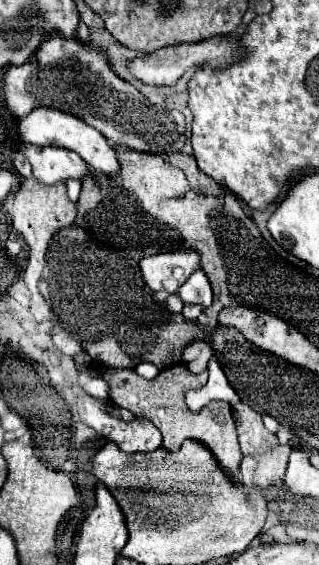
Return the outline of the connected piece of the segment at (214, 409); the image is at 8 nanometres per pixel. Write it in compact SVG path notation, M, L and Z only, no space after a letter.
M175 364L171 368L161 370L155 380L143 380L137 376L135 370L125 370L125 384L133 384L133 400L137 400L137 414L151 420L157 426L157 430L163 434L163 446L167 450L177 450L185 438L195 438L195 440L207 444L213 450L219 464L231 476L235 476L243 454L239 450L231 406L223 404L223 402L213 402L213 404L205 406L199 414L191 414L187 410L187 406L183 404L183 394L187 390L203 386L207 382L207 374L209 372L205 370L195 376L191 370L187 370L185 364Z

